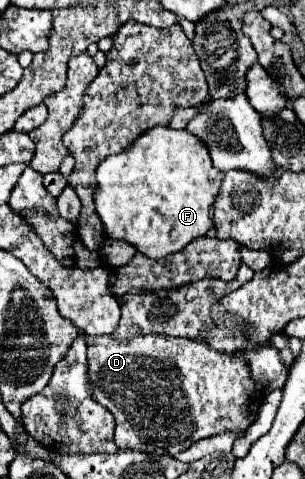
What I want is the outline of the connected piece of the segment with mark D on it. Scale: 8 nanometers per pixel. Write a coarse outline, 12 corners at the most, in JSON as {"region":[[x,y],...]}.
{"region":[[200,339],[86,341],[120,449],[246,431],[248,365]]}

